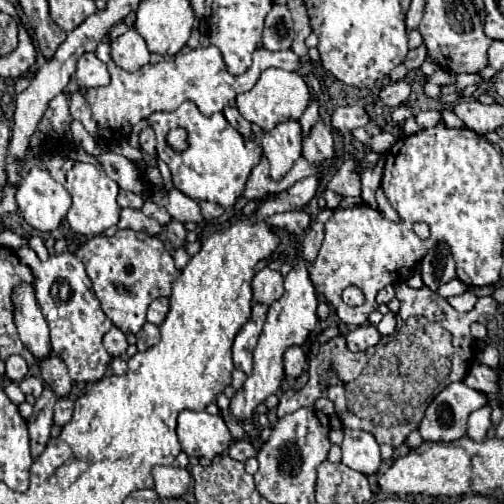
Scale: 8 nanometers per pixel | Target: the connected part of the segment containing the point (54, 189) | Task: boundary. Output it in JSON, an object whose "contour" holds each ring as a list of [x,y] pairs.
{"contour":[[[33,166],[21,178],[15,200],[23,220],[39,232],[53,232],[71,208],[69,192],[43,166]]]}

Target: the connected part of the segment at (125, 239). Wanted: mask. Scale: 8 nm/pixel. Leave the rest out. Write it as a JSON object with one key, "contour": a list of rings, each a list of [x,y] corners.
{"contour":[[[117,230],[113,236],[83,238],[75,256],[85,264],[93,292],[101,302],[101,310],[123,332],[137,334],[145,320],[151,300],[171,296],[171,284],[177,280],[173,256],[157,236],[139,240],[133,230]]]}

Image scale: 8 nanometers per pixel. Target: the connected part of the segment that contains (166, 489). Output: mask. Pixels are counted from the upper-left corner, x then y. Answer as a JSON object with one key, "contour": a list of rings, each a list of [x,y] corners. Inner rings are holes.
{"contour":[[[155,466],[153,468],[153,480],[155,480],[155,492],[163,500],[181,498],[191,482],[191,474],[187,468],[175,468],[175,466]]]}

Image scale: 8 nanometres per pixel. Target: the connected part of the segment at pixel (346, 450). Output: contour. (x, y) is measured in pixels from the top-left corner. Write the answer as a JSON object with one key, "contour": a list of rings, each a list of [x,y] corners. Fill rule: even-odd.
{"contour":[[[345,428],[343,432],[345,432],[345,440],[341,444],[343,450],[341,462],[367,476],[377,474],[381,468],[381,454],[373,434],[363,430],[349,430],[349,428]]]}

